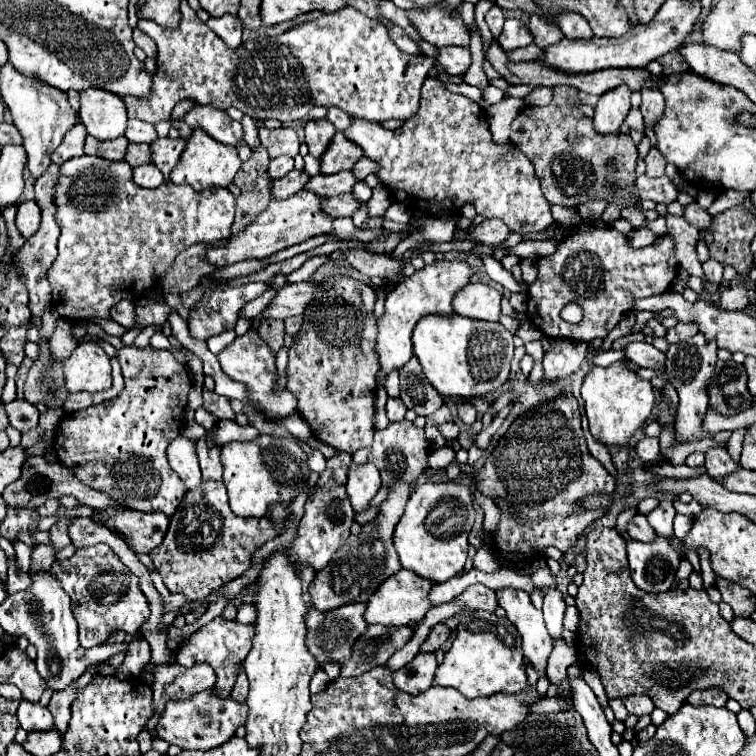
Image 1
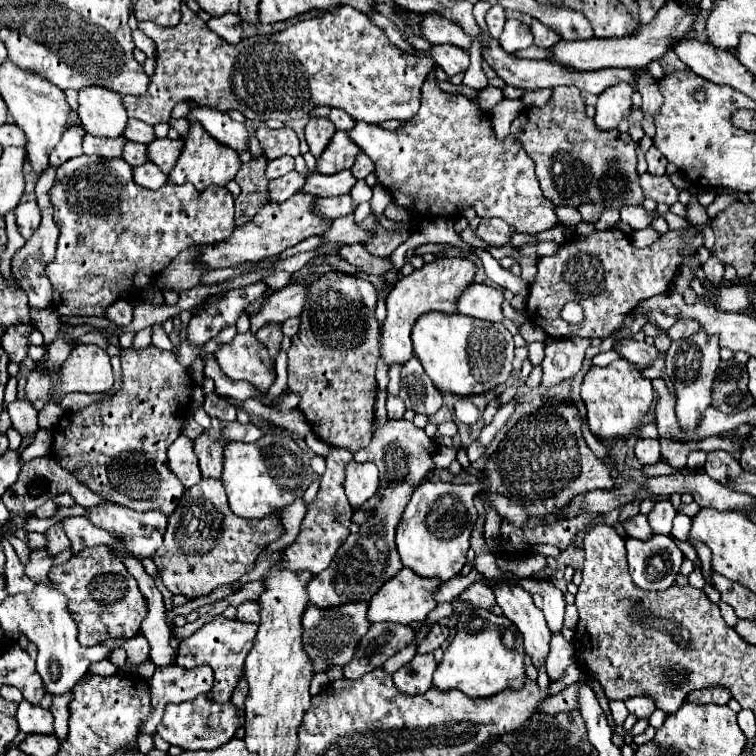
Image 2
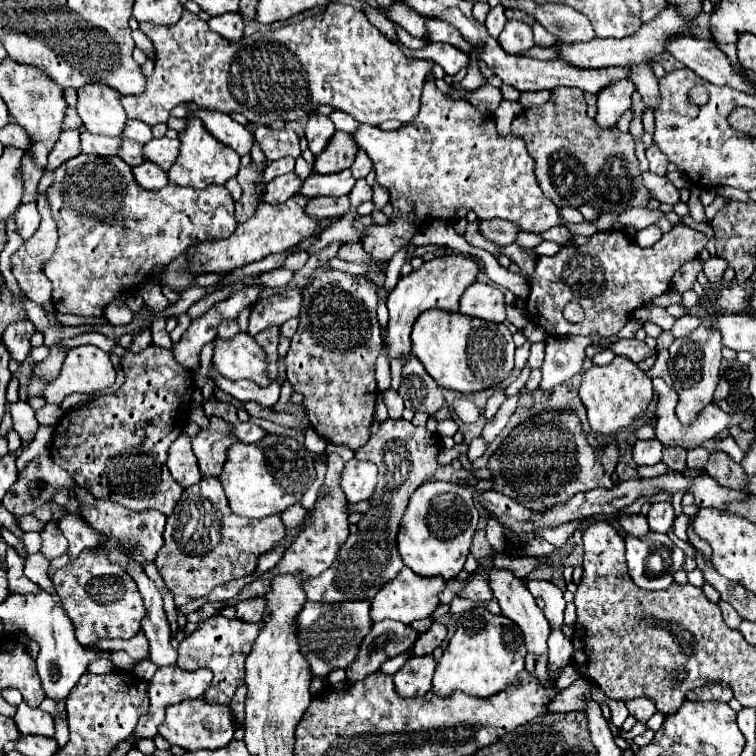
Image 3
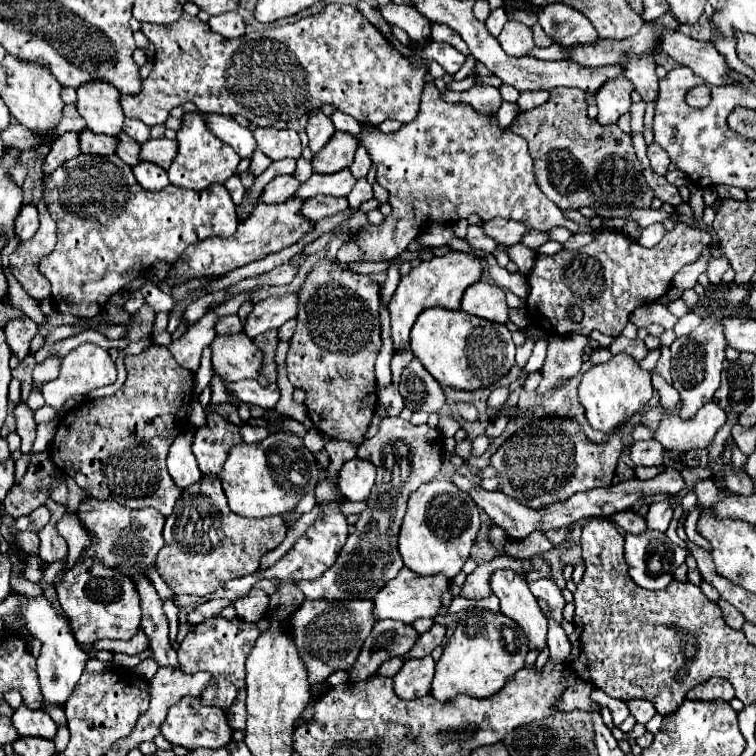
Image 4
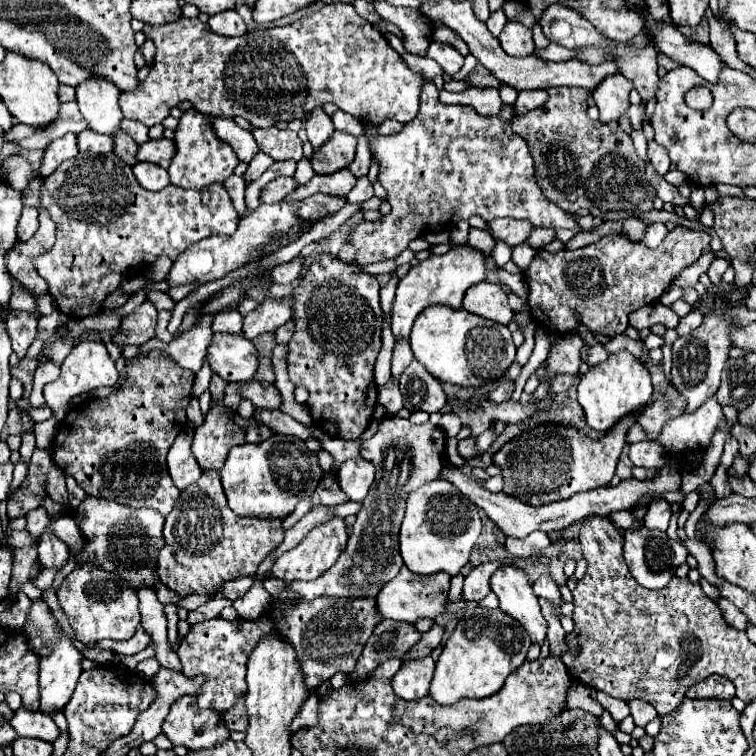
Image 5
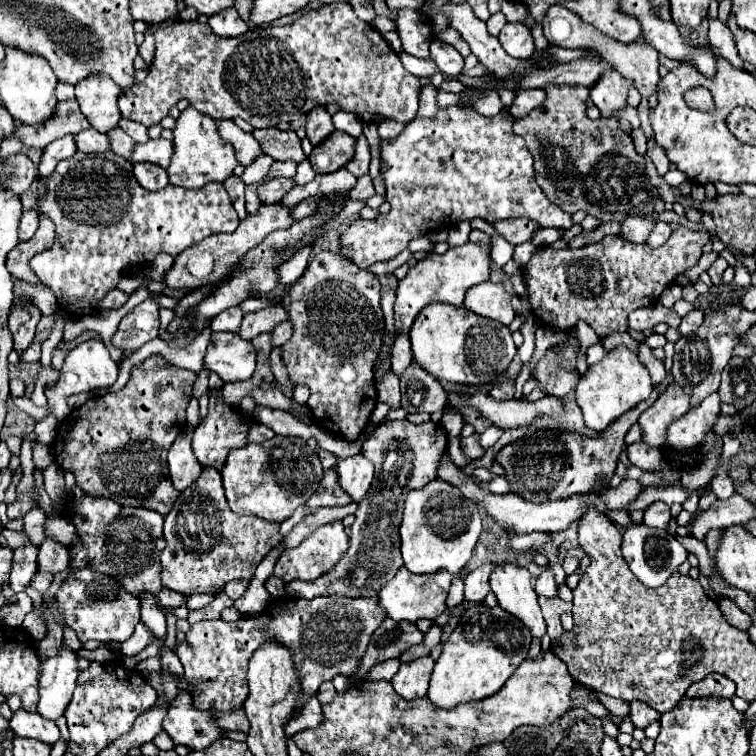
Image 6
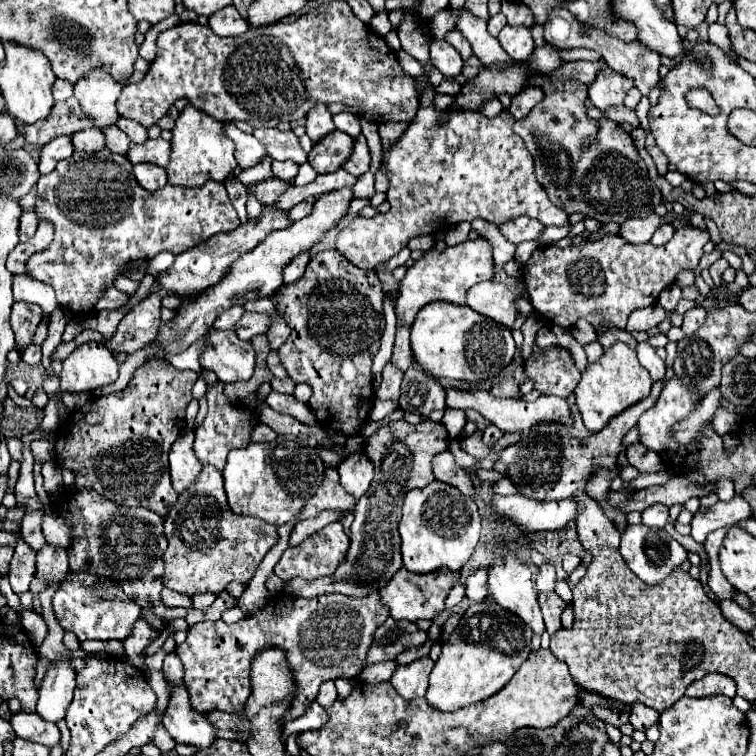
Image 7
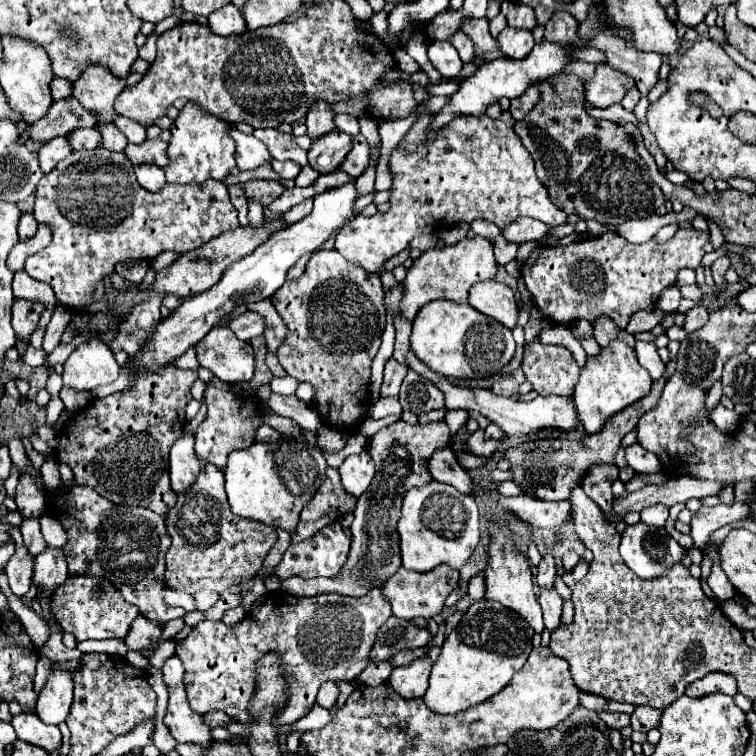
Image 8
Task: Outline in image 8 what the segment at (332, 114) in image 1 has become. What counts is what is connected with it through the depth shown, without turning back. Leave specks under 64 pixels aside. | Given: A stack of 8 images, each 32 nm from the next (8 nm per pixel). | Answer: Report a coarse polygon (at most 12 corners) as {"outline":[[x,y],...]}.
{"outline":[[336,114],[336,128],[356,136],[358,120],[350,114]]}

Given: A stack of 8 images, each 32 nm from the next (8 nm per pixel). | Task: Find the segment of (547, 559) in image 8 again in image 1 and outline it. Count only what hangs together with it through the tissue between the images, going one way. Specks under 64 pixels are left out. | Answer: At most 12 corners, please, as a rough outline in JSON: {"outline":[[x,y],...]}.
{"outline":[[544,592],[544,620],[552,638],[562,638],[564,596]]}

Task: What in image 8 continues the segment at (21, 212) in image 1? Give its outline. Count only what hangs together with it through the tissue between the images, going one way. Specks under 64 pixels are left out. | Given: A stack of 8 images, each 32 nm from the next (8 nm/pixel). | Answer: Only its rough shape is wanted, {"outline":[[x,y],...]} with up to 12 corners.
{"outline":[[22,214],[18,224],[20,240],[36,234],[38,222],[32,214]]}

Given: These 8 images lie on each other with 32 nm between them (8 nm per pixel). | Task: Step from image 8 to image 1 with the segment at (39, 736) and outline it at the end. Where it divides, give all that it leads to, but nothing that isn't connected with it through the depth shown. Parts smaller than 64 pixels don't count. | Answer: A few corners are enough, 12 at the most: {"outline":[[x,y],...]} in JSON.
{"outline":[[20,702],[16,716],[26,732],[52,730],[48,708]]}

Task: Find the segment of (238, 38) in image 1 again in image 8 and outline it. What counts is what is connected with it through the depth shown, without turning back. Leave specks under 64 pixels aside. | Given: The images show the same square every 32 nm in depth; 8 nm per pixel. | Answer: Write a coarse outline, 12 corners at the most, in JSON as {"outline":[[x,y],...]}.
{"outline":[[234,4],[208,16],[218,36],[246,32],[244,18]]}

